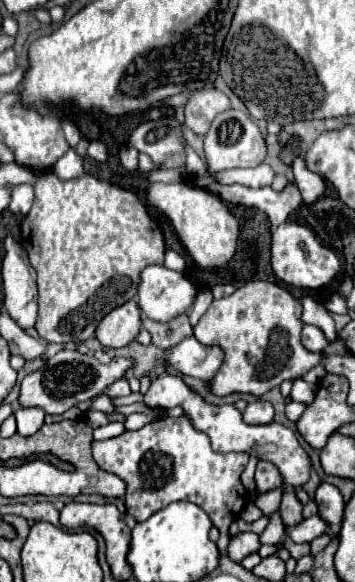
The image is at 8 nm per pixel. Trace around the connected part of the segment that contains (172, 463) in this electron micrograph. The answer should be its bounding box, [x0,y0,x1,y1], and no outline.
[93,417,249,553]

